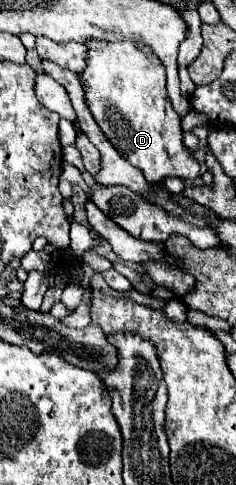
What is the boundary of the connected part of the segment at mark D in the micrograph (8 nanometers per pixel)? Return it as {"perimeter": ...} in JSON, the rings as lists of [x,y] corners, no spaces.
{"perimeter":[[[88,39],[86,43],[86,69],[80,73],[80,81],[84,85],[84,99],[94,115],[94,121],[106,135],[106,139],[114,145],[116,151],[122,153],[134,167],[138,167],[148,183],[160,183],[164,177],[198,177],[200,165],[194,157],[188,155],[182,143],[182,127],[180,115],[174,111],[172,101],[166,93],[166,77],[164,65],[160,59],[148,49],[148,45],[132,43],[132,41],[104,41],[104,39]]]}

